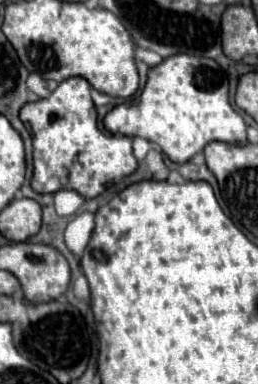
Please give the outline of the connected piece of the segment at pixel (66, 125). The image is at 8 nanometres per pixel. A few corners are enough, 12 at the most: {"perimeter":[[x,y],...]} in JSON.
{"perimeter":[[69,77],[25,103],[37,193],[85,199],[137,169],[131,137],[97,129]]}

